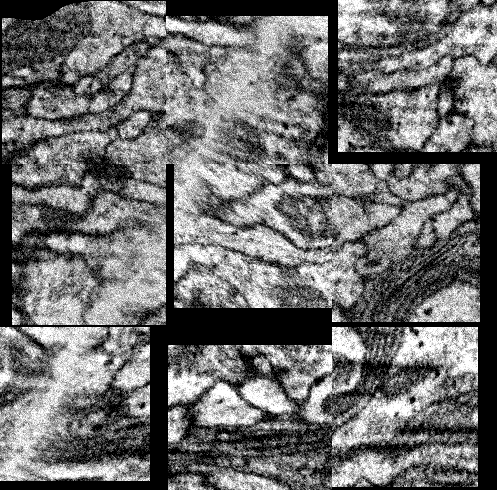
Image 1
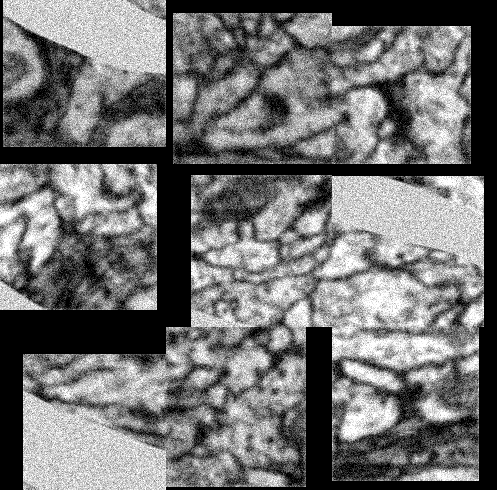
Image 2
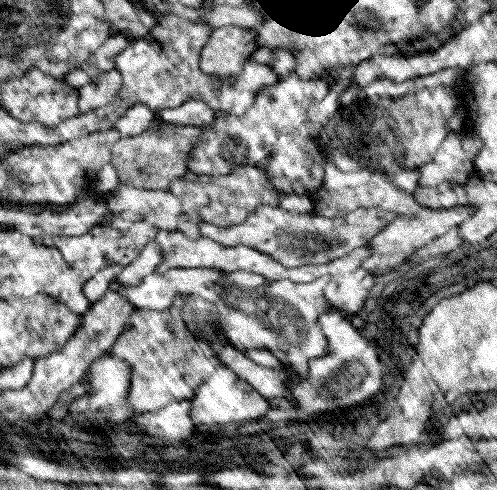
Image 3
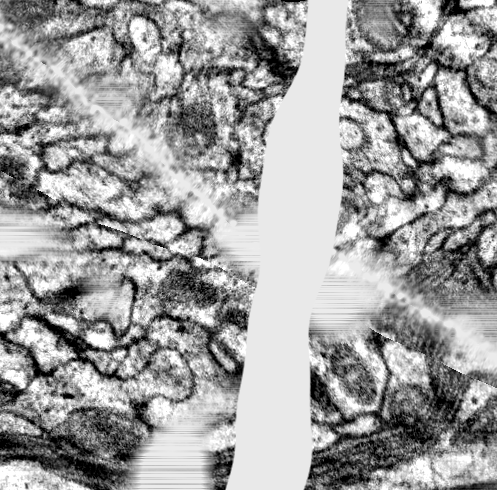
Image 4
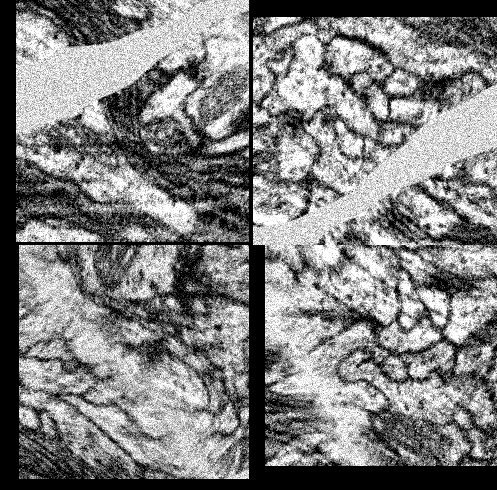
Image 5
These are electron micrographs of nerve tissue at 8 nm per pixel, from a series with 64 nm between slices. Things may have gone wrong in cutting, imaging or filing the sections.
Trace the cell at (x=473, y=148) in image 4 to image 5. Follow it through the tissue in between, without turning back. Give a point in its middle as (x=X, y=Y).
(x=55, y=350)

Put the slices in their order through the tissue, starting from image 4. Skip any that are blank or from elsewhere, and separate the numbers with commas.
4, 5, 1, 3, 2

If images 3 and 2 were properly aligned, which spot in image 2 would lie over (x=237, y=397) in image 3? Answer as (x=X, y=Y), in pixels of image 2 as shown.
(x=382, y=415)

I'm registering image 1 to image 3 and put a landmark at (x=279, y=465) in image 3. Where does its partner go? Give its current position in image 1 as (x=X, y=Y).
(x=258, y=472)

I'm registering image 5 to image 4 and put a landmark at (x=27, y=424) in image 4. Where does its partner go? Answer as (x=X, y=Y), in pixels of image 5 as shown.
(x=488, y=449)

